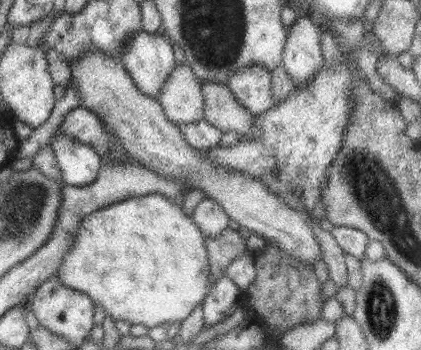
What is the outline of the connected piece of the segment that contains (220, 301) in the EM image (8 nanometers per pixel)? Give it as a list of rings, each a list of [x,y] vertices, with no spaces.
[[[220,276],[210,285],[201,302],[204,327],[221,322],[240,305],[243,296],[241,288],[234,285],[228,277]]]

